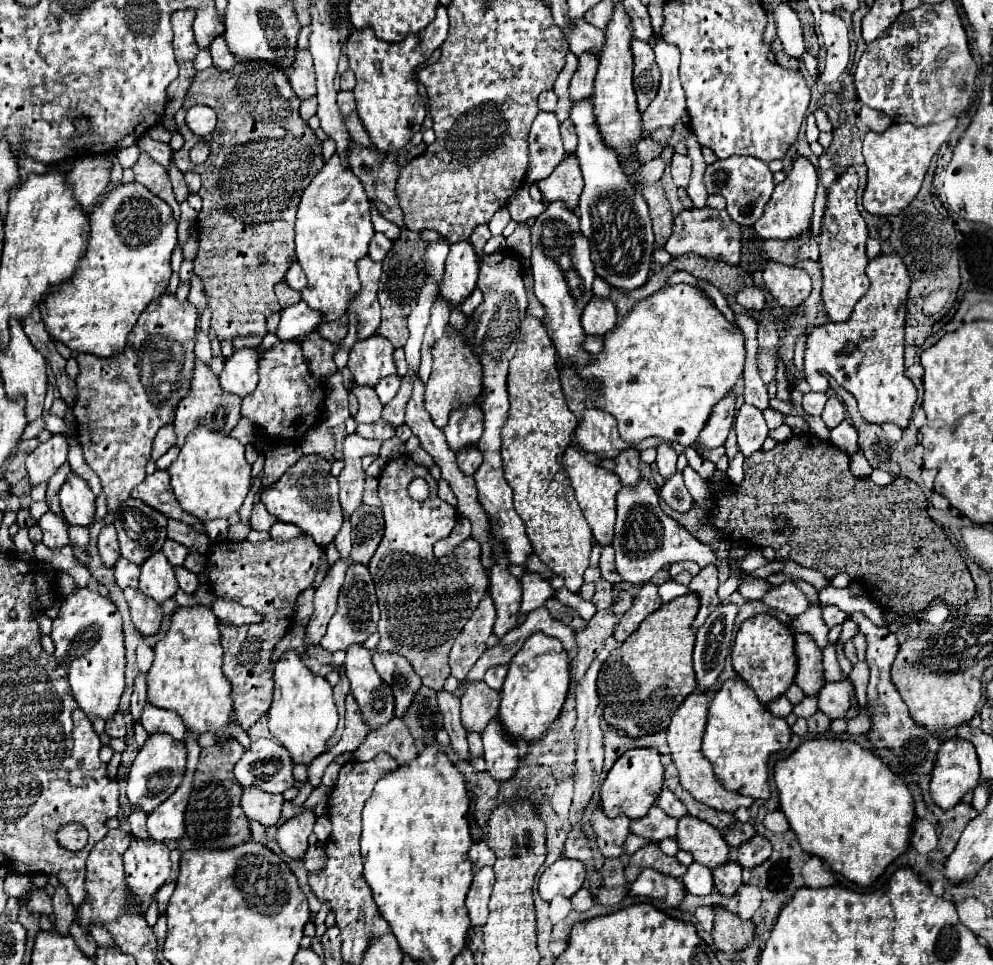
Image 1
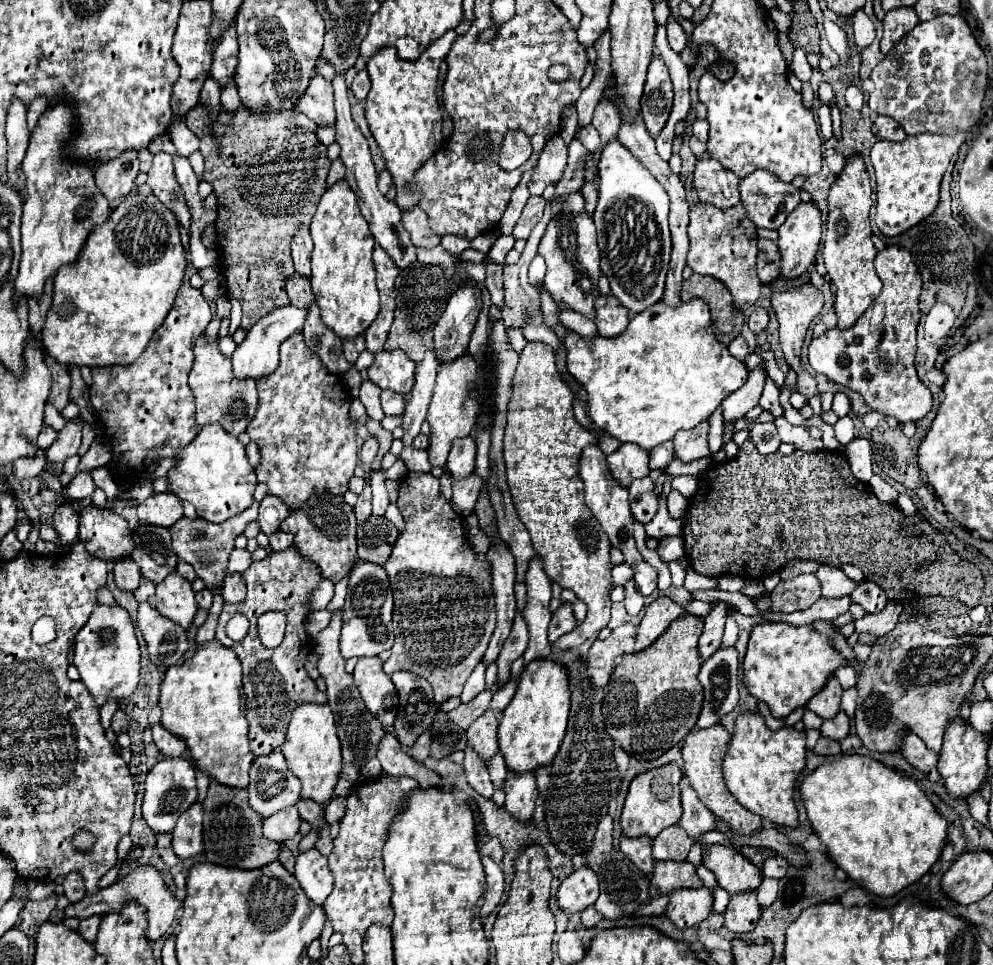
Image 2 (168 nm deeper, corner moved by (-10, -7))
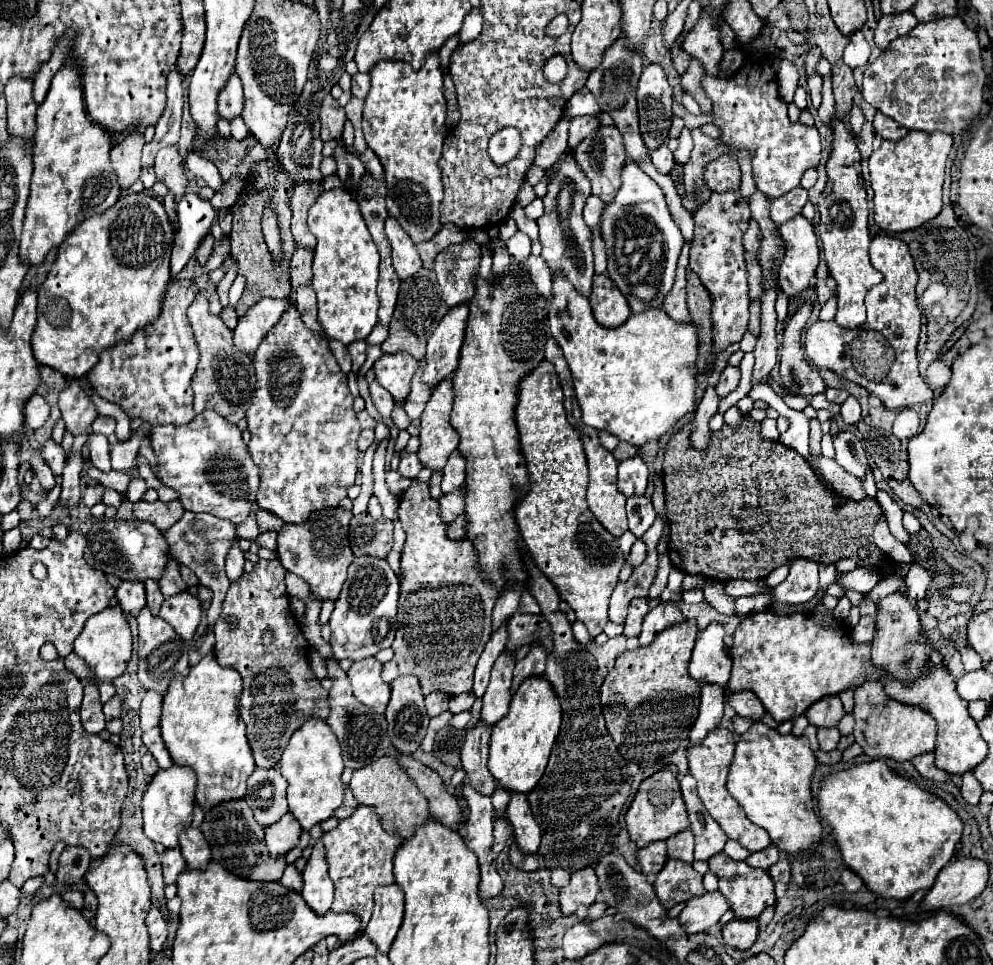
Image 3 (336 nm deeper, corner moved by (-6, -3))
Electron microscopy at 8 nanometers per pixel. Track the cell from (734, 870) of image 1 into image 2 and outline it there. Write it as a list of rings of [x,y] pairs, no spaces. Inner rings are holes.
[[[747,890],[731,896],[731,902],[725,910],[725,926],[733,932],[751,932],[759,920],[759,902],[757,892]]]

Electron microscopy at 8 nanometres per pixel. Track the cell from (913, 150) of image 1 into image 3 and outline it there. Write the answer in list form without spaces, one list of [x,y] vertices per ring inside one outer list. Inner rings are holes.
[[[911,130],[903,140],[883,140],[881,148],[869,158],[871,188],[875,192],[873,218],[879,228],[887,232],[915,230],[941,212],[941,186],[951,146],[953,138],[945,132],[923,134]]]

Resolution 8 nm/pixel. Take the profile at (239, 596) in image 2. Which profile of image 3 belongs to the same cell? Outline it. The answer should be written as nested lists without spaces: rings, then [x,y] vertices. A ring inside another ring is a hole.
[[[237,540],[233,542],[233,546],[229,548],[229,556],[227,556],[227,576],[231,582],[239,580],[241,574],[243,574],[243,564],[245,564],[245,556],[237,544]]]

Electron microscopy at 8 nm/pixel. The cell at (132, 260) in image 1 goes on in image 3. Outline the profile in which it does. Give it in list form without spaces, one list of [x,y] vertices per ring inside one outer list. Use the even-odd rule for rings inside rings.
[[[147,194],[121,196],[107,212],[81,222],[59,246],[57,260],[37,290],[37,328],[33,332],[35,360],[41,366],[61,372],[65,378],[83,378],[99,362],[99,352],[155,322],[167,284],[171,282],[169,258],[173,236],[175,232],[163,204]]]

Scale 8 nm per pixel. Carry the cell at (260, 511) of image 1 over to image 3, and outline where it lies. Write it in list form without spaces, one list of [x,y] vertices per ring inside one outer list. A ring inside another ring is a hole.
[[[257,510],[257,514],[255,514],[255,520],[257,520],[257,526],[259,526],[259,530],[263,532],[263,530],[275,530],[275,532],[279,532],[281,528],[283,528],[283,520],[279,520],[277,516],[273,516],[271,512],[267,512],[267,510]]]

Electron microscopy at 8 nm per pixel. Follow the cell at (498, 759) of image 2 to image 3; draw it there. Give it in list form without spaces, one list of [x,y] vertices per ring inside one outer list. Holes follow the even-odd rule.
[[[495,788],[495,794],[491,796],[491,800],[493,800],[493,814],[503,816],[509,804],[509,794],[503,788]]]

